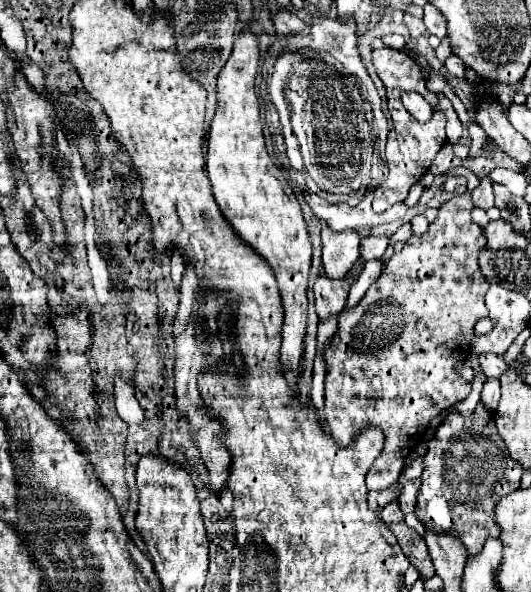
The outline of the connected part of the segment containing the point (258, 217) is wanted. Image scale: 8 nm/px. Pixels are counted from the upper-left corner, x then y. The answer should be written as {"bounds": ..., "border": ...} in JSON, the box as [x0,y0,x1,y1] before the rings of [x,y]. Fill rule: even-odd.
{"bounds":[207,27,311,385],"border":[[[243,27],[235,39],[233,53],[221,75],[217,77],[217,111],[211,121],[207,139],[207,175],[213,187],[213,197],[221,207],[221,213],[275,271],[285,321],[283,321],[283,345],[281,363],[289,383],[297,385],[301,343],[307,325],[307,277],[311,267],[311,241],[301,215],[299,201],[279,167],[273,165],[263,139],[259,103],[255,97],[255,75],[259,65],[259,39]]]}

